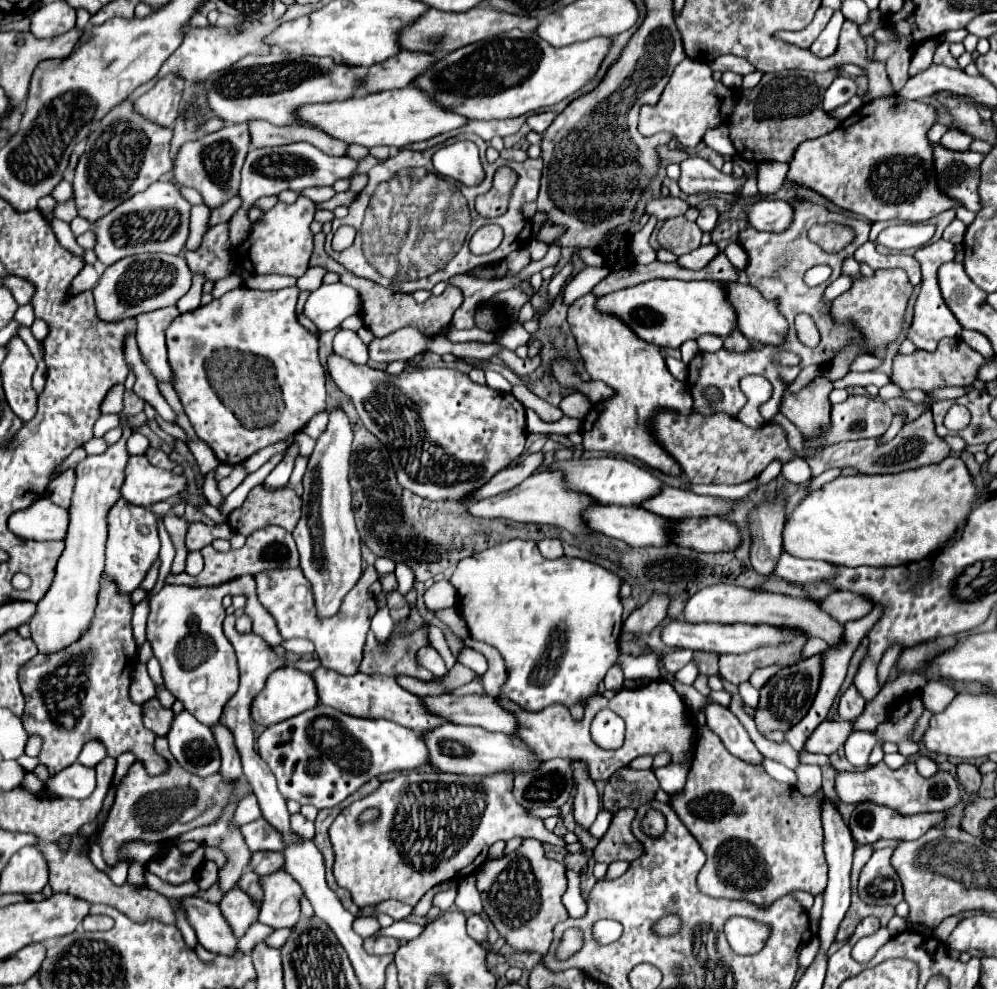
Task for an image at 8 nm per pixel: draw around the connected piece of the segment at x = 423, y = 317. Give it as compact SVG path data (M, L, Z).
M323 232L315 234L315 250L313 250L309 266L321 266L325 270L337 272L341 276L341 282L349 284L351 288L355 288L359 292L359 296L361 296L361 312L359 312L359 316L363 320L363 326L369 328L377 338L387 336L387 334L391 334L391 332L395 332L397 328L403 328L403 326L415 326L415 328L423 330L431 338L431 336L437 336L437 334L445 332L451 326L451 318L453 318L455 310L461 306L461 302L463 302L463 296L461 296L459 288L447 284L447 290L441 296L431 296L423 304L415 304L411 294L401 294L401 292L395 292L391 288L383 288L381 284L375 284L375 282L367 280L367 278L361 278L361 276L355 276L355 274L347 272L345 268L341 268L341 264L337 264L325 252L324 244L325 234Z

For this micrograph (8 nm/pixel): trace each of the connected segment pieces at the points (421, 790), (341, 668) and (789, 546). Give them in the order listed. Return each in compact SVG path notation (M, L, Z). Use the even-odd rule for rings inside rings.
M415 770L399 774L393 780L381 782L381 786L373 794L347 806L329 828L331 844L335 850L333 874L337 884L351 892L351 898L359 908L373 906L389 898L415 906L439 882L453 880L467 868L473 868L475 872L487 860L487 852L497 840L507 842L515 836L531 836L541 842L564 848L564 840L545 830L541 818L527 816L525 808L515 802L512 793L513 782L514 776L509 772L501 772L497 776L457 776L435 770ZM371 806L379 808L379 818L375 818L373 822L359 822L359 814Z
M369 566L363 572L363 576L359 578L359 582L355 584L355 588L349 592L349 596L345 596L339 612L333 618L319 620L315 616L311 584L303 576L301 568L293 568L293 570L279 568L279 570L261 572L261 574L255 576L259 602L275 618L279 634L283 636L283 640L289 640L289 638L307 638L307 640L311 640L317 648L317 656L321 658L321 664L325 668L331 668L331 670L335 670L339 674L345 674L345 676L353 676L353 674L359 672L365 636L369 632L371 618L377 612L375 600L367 594L367 588L375 580L377 580L377 570L375 570L375 566Z
M953 456L901 474L839 476L821 490L805 496L793 510L783 530L783 548L797 558L825 560L841 566L903 566L919 562L957 534L959 526L975 508L979 490L963 460Z

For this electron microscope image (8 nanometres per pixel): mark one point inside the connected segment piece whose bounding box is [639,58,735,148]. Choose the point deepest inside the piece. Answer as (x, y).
(692, 101)

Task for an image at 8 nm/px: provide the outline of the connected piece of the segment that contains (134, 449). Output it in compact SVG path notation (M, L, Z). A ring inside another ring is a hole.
M133 432L133 434L129 436L129 440L127 440L127 450L129 450L131 454L145 454L147 448L149 448L149 440L147 440L143 434Z

